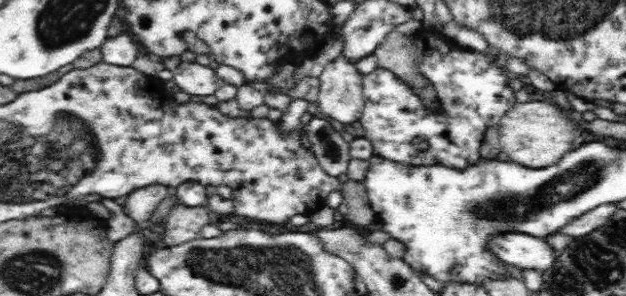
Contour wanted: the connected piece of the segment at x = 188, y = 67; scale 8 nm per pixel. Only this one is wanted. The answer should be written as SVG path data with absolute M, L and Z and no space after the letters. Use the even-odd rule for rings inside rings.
M181 62L172 70L173 83L185 92L186 96L211 96L217 90L217 75L208 66L193 62Z

